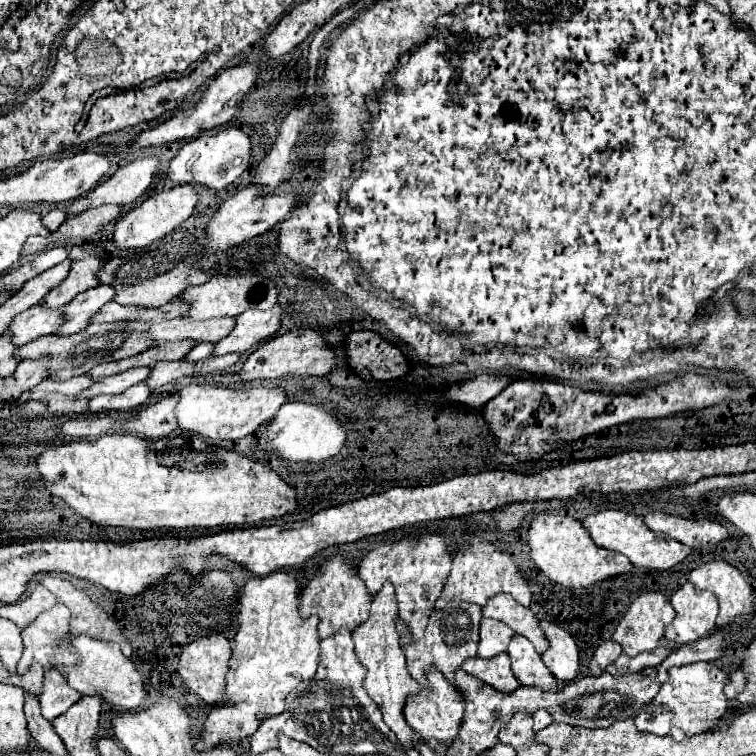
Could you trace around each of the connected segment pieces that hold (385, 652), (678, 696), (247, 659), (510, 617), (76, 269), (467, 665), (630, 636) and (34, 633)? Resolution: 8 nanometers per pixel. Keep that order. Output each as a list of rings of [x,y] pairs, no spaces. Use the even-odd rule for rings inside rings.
[[[386,582],[384,588],[372,600],[370,618],[352,632],[352,640],[356,644],[358,660],[368,668],[368,674],[364,678],[364,688],[368,696],[378,704],[384,722],[390,726],[392,732],[396,732],[398,742],[404,744],[406,748],[414,748],[416,744],[422,742],[422,738],[406,724],[402,710],[410,696],[422,692],[422,686],[416,680],[412,680],[412,676],[406,670],[406,656],[402,648],[404,644],[402,636],[396,630],[396,620],[398,620],[398,602],[394,596],[394,588],[390,586],[390,582]]]
[[[708,662],[672,668],[668,682],[662,684],[660,692],[654,698],[654,712],[648,714],[646,710],[642,710],[636,716],[636,728],[654,736],[672,736],[676,742],[708,732],[728,710],[728,698],[724,696],[724,686],[728,682],[728,674]]]
[[[286,572],[254,576],[244,584],[242,610],[238,616],[238,634],[232,644],[230,672],[226,674],[226,692],[204,722],[194,750],[234,744],[250,738],[262,720],[278,716],[284,710],[286,696],[304,680],[316,674],[320,660],[318,618],[302,620],[298,614],[298,584]]]
[[[498,594],[490,598],[490,602],[482,610],[482,616],[508,624],[516,634],[528,638],[534,644],[538,654],[548,650],[546,636],[542,634],[542,628],[540,628],[540,620],[534,616],[530,608],[520,606],[510,594]]]
[[[72,246],[70,254],[68,254],[68,262],[70,262],[70,274],[54,290],[50,290],[50,294],[46,298],[42,298],[40,306],[62,308],[76,294],[98,286],[96,274],[102,266],[102,260],[88,256],[80,246]]]
[[[500,654],[496,658],[484,660],[484,658],[470,658],[462,664],[462,670],[488,682],[490,686],[494,686],[496,690],[502,692],[512,692],[514,688],[518,688],[518,680],[512,674],[510,668],[510,656],[508,654]]]
[[[660,592],[640,594],[620,620],[612,640],[624,648],[626,656],[652,652],[658,648],[664,628],[674,620],[674,608]]]
[[[64,604],[42,612],[26,630],[22,630],[24,654],[18,662],[18,674],[24,674],[34,662],[44,670],[54,666],[78,666],[78,654],[58,650],[58,644],[70,640],[70,610]]]

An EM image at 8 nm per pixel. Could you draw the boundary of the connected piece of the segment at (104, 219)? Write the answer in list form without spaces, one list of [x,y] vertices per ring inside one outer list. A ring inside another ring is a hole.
[[[106,204],[106,206],[98,206],[98,208],[90,208],[82,214],[76,214],[72,218],[68,218],[62,226],[60,226],[60,234],[66,240],[76,240],[76,242],[84,242],[88,240],[92,234],[100,232],[104,226],[116,222],[122,214],[122,208],[116,204]]]

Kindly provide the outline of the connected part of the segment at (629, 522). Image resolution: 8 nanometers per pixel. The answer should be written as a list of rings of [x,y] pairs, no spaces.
[[[600,510],[600,512],[592,514],[592,516],[588,516],[586,520],[582,520],[582,524],[590,532],[592,540],[598,546],[602,546],[606,550],[612,550],[612,552],[618,552],[618,554],[624,554],[634,566],[648,568],[648,570],[654,570],[654,572],[666,572],[672,566],[680,564],[686,556],[692,554],[692,548],[680,544],[674,538],[666,538],[666,536],[654,534],[644,524],[642,518],[638,518],[634,514],[620,512],[620,510]]]

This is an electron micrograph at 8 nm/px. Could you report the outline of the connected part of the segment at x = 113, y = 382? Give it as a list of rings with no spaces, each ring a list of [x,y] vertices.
[[[130,368],[122,374],[114,374],[108,378],[102,378],[94,382],[90,388],[86,388],[78,398],[94,398],[98,394],[122,394],[126,388],[142,382],[150,374],[150,368]]]

